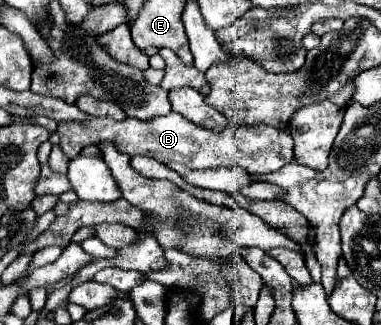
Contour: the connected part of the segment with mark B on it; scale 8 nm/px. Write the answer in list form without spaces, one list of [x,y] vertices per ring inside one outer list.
[[[169,112],[167,116],[151,118],[149,122],[141,122],[137,118],[125,118],[117,122],[109,116],[105,118],[89,118],[87,122],[60,122],[57,132],[59,145],[63,152],[73,160],[85,146],[95,142],[113,142],[119,152],[135,156],[151,156],[159,162],[183,162],[189,168],[219,168],[219,166],[241,166],[249,174],[271,174],[281,166],[293,162],[293,138],[287,132],[279,132],[273,126],[227,126],[221,132],[207,130],[203,126],[195,126],[187,118],[177,112]]]

